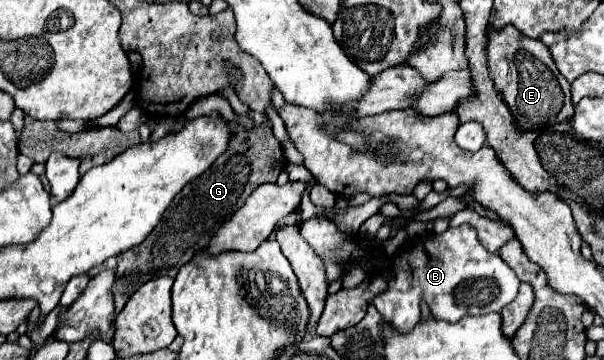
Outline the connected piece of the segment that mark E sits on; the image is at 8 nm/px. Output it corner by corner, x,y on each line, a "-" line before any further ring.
507,26
503,30
489,30
487,60
495,88
509,106
517,130
529,132
543,124
559,124
573,118
569,82
559,74
545,44
525,38
513,26

